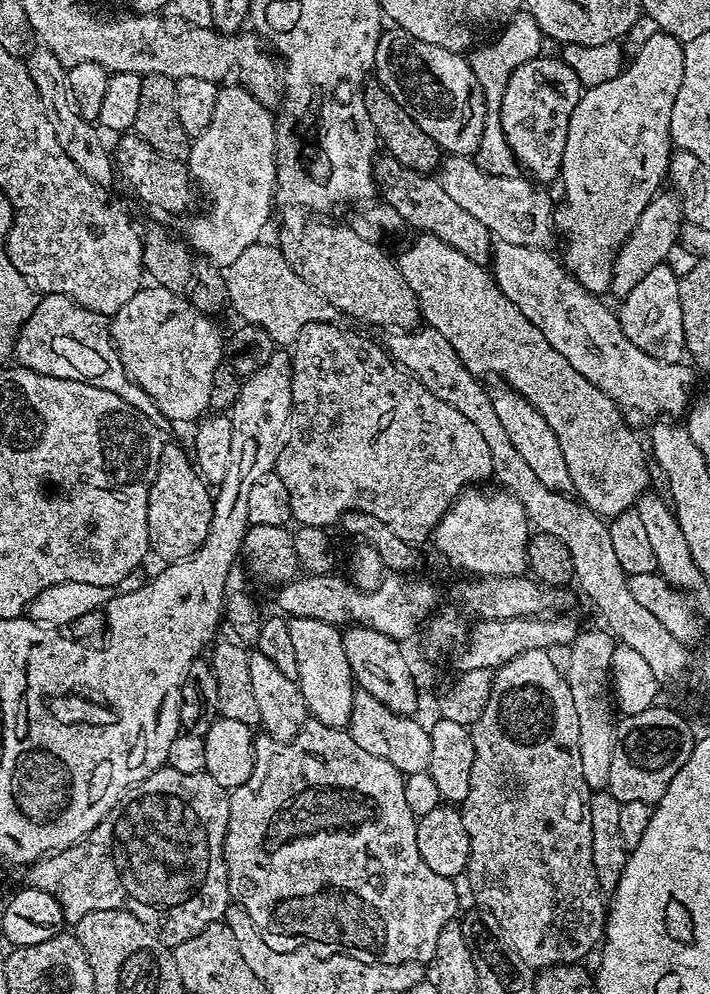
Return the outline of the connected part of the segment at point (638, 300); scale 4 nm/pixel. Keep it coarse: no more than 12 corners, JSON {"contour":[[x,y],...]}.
{"contour":[[667,263],[622,299],[622,330],[663,363],[685,359],[680,280]]}

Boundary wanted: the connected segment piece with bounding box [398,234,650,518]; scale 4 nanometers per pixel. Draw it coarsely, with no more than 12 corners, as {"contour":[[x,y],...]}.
{"contour":[[436,236],[398,256],[423,323],[546,418],[581,504],[649,491],[615,401],[485,265]]}

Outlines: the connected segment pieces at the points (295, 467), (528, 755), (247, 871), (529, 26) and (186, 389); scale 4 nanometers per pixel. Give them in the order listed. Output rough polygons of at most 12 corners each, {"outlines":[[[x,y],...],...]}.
{"outlines":[[[301,323],[274,471],[292,520],[407,544],[490,446],[368,336]],[[495,669],[468,884],[533,970],[604,938],[568,677]],[[256,736],[228,886],[270,950],[427,965],[457,919],[404,773]],[[524,10],[467,57],[488,103],[474,159],[492,176],[518,161],[499,114],[512,71],[541,55],[538,22]],[[180,292],[111,317],[128,376],[165,421],[209,411],[226,340]]]}

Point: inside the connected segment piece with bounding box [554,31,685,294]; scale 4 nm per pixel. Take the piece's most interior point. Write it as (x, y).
(618, 144)

